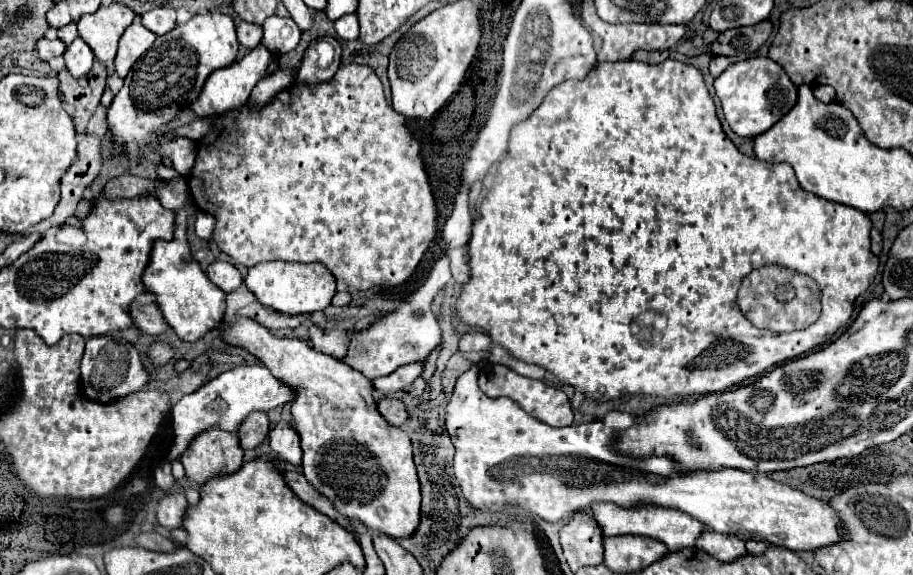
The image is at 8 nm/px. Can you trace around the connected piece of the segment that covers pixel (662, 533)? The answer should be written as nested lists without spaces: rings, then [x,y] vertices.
[[[602,502],[592,506],[592,512],[604,536],[618,536],[618,534],[650,536],[650,538],[662,540],[670,552],[692,548],[694,540],[706,530],[706,526],[700,526],[696,518],[688,518],[688,514],[684,514],[682,510],[664,510],[662,506],[636,506],[636,510],[624,510],[622,506],[616,506],[612,502]]]

